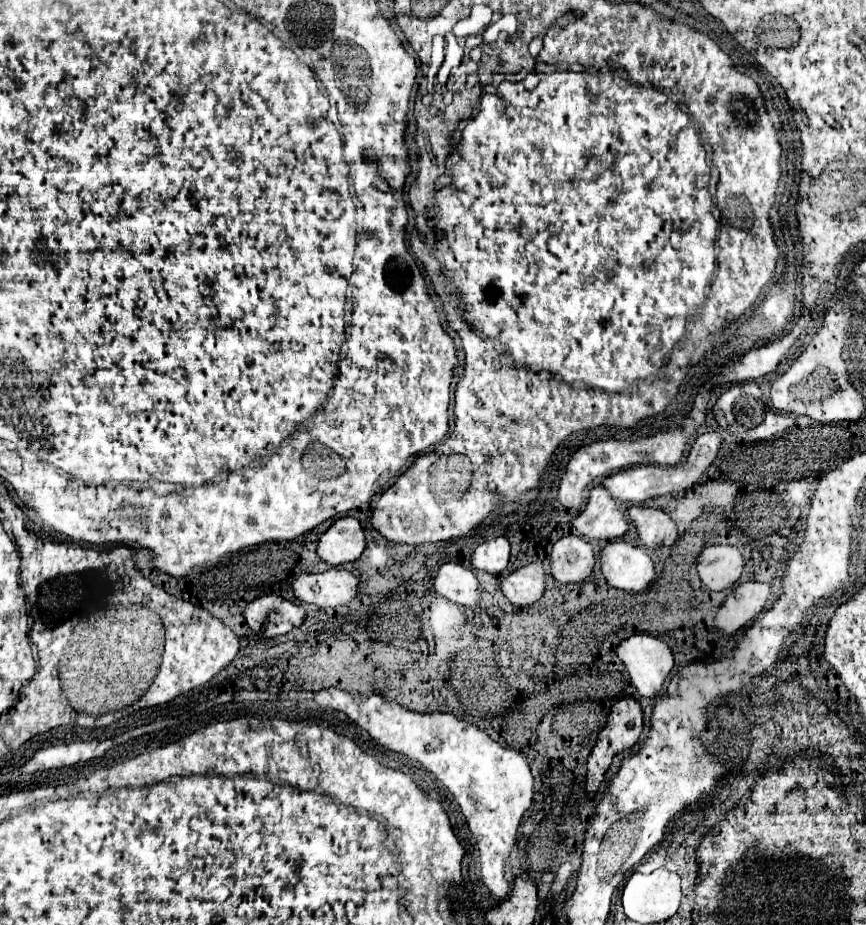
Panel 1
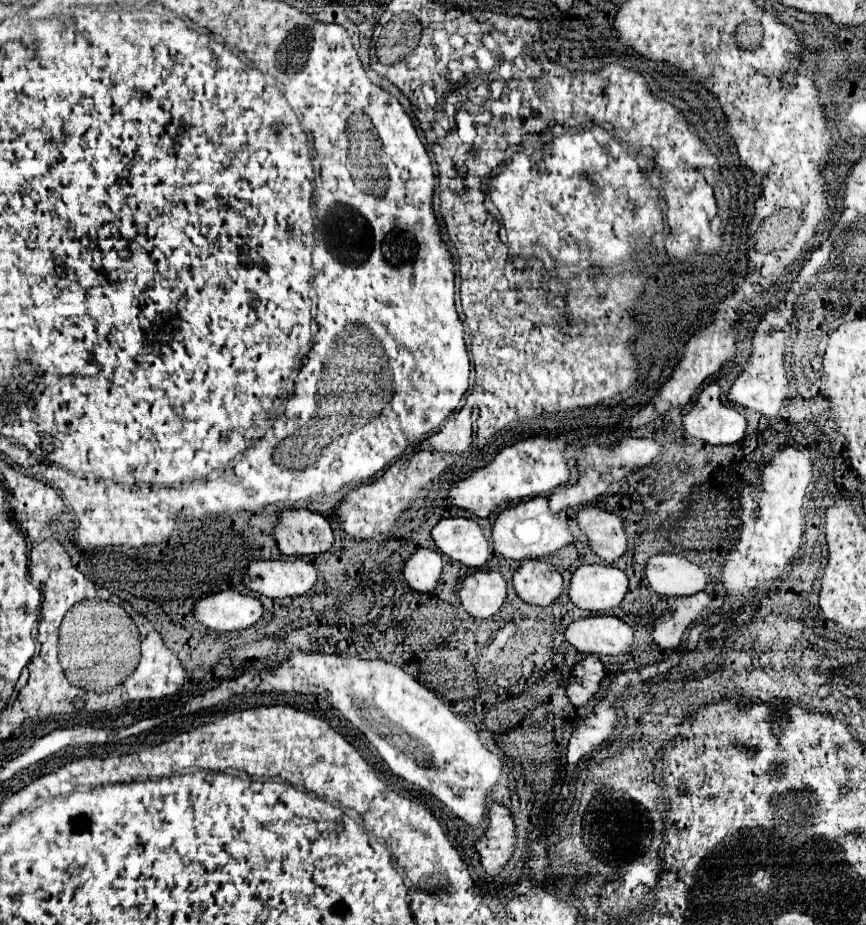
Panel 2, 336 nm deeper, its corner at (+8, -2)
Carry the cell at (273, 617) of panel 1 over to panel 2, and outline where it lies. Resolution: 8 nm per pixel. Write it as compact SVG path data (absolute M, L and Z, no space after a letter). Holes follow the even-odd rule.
M226 590L202 598L194 608L194 618L210 630L244 630L256 624L264 614L258 598Z

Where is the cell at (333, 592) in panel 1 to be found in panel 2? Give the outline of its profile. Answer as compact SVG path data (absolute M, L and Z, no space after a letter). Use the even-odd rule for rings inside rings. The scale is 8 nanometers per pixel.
M302 560L286 562L264 562L250 564L244 584L268 598L296 598L306 596L316 586L316 570L312 564Z

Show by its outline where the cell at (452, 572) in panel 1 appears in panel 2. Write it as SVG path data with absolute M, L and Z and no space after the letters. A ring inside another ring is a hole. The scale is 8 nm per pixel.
M418 548L404 564L404 578L416 592L434 592L442 576L442 556L430 548Z

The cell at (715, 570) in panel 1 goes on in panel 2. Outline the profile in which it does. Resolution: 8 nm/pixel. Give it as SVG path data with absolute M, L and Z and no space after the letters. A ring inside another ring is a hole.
M658 554L648 560L646 576L654 592L662 596L692 596L708 586L704 570L676 554Z

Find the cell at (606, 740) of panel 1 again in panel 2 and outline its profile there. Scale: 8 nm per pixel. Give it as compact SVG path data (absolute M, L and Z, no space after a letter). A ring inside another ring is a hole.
M586 656L580 664L574 666L568 682L568 698L576 708L586 706L596 698L600 684L606 676L604 664L596 656Z

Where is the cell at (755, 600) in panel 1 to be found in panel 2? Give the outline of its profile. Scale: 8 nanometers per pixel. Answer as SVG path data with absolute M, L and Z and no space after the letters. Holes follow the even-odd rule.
M698 592L694 596L682 596L672 602L672 606L654 622L652 638L664 650L674 650L680 646L686 628L702 618L702 610L708 608L712 596Z

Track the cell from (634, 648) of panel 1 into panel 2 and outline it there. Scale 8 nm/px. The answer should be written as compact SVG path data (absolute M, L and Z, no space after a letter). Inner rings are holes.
M592 616L572 622L566 640L582 654L626 656L634 648L634 630L616 616Z

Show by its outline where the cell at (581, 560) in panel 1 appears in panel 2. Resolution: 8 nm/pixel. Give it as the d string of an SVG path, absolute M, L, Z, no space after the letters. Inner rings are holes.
M528 558L514 572L514 588L524 602L548 606L562 594L562 576L552 564Z

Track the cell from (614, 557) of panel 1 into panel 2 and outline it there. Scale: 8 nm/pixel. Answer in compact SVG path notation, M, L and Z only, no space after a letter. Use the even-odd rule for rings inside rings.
M584 564L572 574L570 600L584 610L602 612L616 608L628 592L628 576L614 566Z

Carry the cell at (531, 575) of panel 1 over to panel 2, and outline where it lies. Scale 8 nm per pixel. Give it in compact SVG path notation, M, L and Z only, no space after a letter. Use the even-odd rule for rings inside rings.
M476 570L458 584L462 606L474 618L490 618L506 604L506 580L500 572Z

